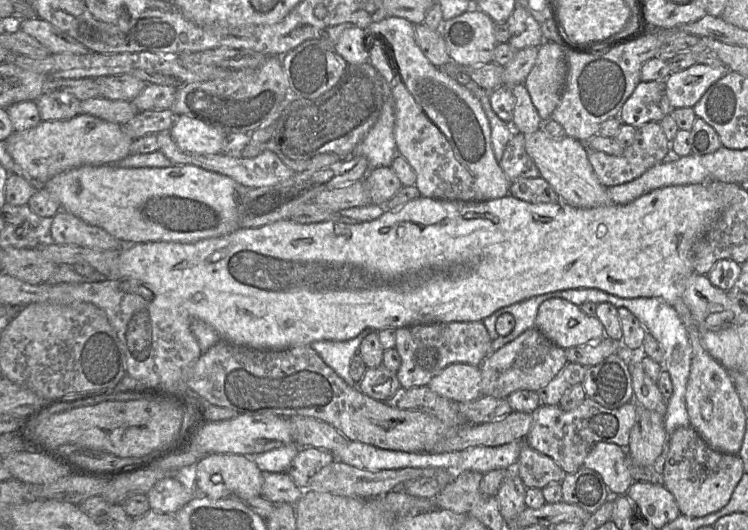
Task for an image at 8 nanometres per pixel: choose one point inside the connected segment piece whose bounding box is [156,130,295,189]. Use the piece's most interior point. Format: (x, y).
(266, 169)

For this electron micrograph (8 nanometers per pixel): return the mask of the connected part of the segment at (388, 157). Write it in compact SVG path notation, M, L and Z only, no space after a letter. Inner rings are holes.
M391 97L386 98L380 116L365 138L358 144L354 155L364 156L370 170L388 167L398 155L395 137L395 110Z

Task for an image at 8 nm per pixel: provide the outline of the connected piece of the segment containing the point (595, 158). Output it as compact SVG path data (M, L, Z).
M651 121L638 127L633 143L619 156L588 149L588 159L599 181L605 186L615 186L632 181L649 168L665 161L671 156L671 142L667 139L659 122Z

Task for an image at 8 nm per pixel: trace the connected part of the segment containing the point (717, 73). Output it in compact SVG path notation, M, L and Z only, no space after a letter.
M695 64L683 71L671 73L665 80L666 95L673 109L688 108L730 70L725 66Z

